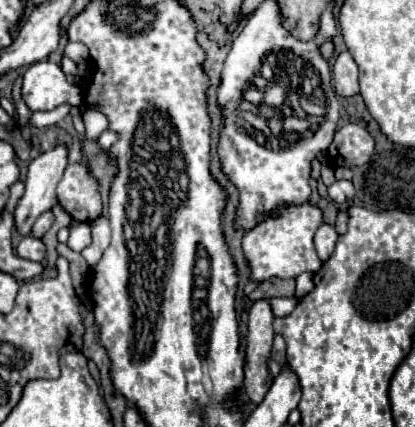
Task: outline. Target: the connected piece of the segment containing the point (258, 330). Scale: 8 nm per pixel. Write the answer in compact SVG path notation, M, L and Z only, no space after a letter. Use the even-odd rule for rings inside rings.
M256 300L248 316L248 338L246 338L246 394L254 404L260 404L270 388L268 358L272 352L272 330L274 312L268 300Z

